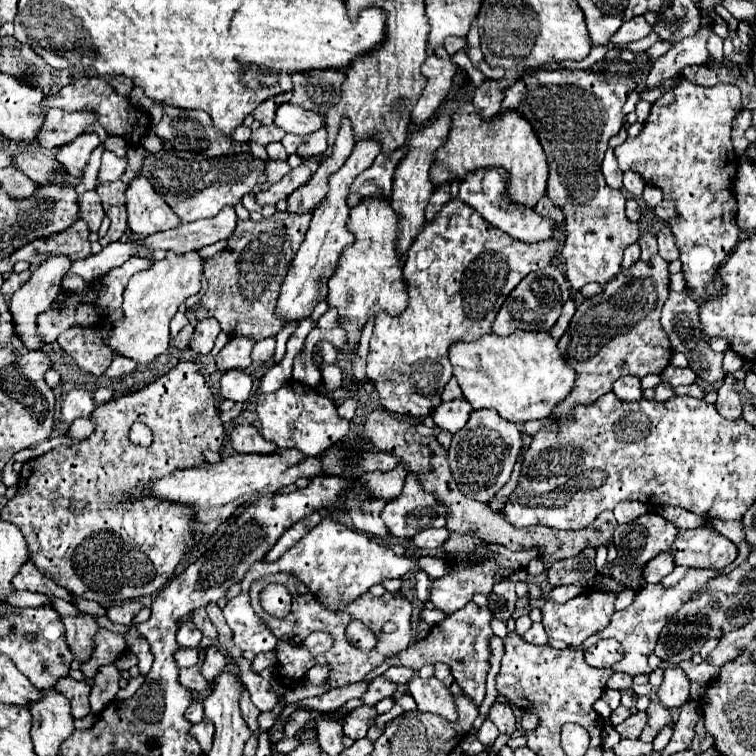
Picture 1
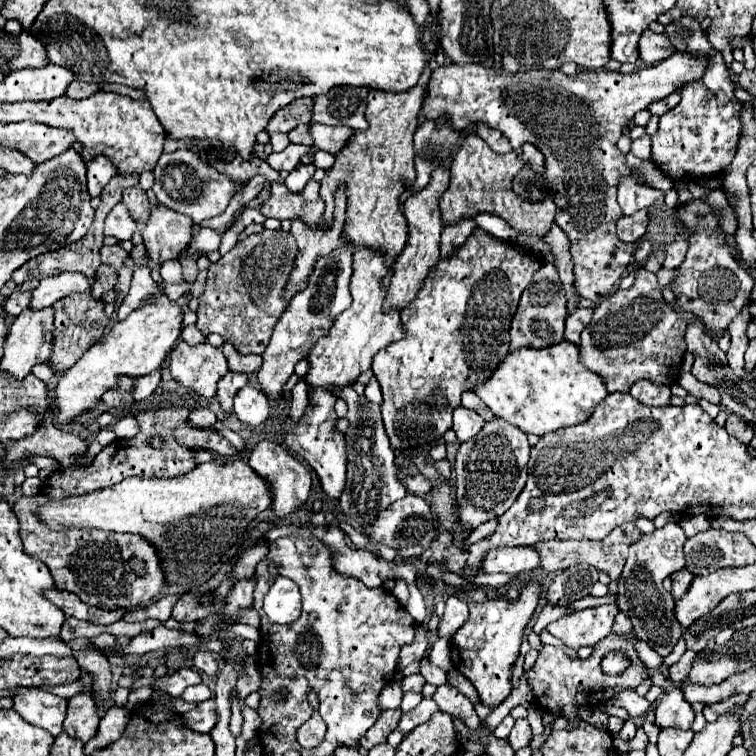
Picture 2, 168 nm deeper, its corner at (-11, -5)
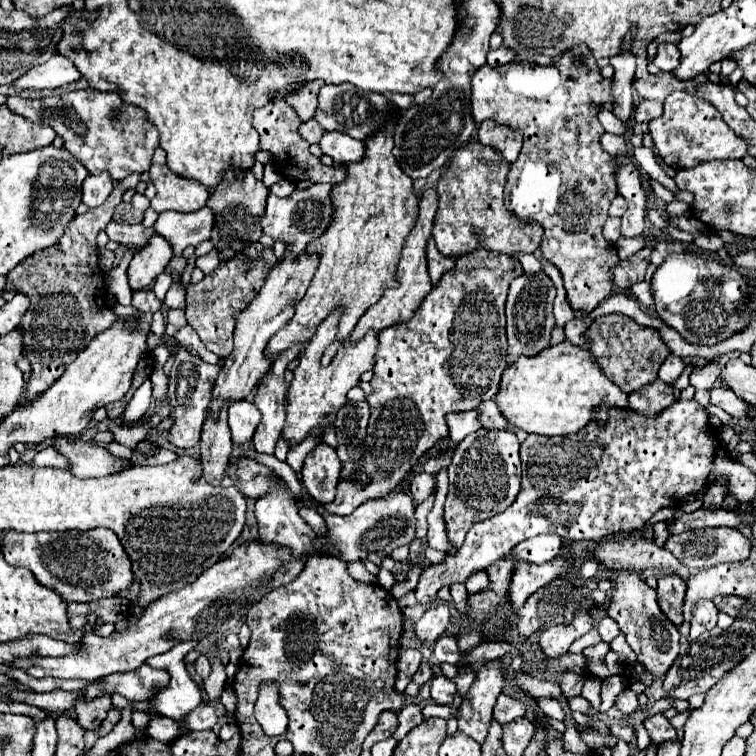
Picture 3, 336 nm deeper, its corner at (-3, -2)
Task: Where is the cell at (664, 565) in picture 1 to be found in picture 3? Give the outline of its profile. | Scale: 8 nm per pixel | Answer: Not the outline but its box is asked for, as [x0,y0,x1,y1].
[657,574,685,628]

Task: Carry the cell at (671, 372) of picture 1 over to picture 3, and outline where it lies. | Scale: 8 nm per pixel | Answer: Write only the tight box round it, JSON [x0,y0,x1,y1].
[709,388,751,420]

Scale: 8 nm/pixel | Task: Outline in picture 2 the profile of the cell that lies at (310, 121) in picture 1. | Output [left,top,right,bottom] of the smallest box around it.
[309,121,351,155]

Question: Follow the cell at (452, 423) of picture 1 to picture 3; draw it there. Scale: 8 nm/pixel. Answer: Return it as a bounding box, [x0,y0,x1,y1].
[447,410,483,442]

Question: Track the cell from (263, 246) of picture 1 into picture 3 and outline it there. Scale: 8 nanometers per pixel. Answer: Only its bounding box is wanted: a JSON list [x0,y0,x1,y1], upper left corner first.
[185,242,277,358]

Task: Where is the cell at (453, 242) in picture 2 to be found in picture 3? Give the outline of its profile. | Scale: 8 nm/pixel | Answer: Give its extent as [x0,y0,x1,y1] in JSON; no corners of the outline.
[427,238,455,284]

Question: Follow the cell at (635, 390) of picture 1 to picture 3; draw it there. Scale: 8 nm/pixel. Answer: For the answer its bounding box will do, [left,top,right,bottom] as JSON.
[629,380,675,416]

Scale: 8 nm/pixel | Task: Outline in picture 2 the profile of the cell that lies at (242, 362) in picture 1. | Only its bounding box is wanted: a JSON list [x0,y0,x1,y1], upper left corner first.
[217,371,249,413]

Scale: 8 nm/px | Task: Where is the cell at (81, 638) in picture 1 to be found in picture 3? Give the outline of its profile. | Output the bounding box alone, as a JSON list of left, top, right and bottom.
[75,696,111,730]

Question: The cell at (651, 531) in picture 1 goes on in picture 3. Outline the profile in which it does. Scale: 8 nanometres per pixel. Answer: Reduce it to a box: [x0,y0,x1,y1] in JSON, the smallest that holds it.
[607,572,679,678]

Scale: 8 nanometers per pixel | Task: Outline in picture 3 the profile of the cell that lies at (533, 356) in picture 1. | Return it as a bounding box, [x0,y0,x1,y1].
[493,342,631,438]

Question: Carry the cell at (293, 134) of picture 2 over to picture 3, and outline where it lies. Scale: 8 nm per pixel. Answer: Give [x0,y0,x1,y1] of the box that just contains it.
[301,118,325,144]

